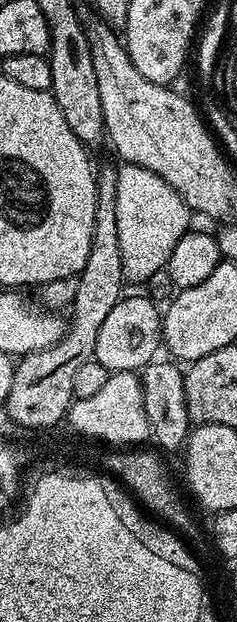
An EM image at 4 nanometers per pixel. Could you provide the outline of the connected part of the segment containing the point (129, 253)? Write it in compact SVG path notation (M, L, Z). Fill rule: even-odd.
M124 163L117 173L118 245L121 246L122 269L129 284L147 284L154 273L165 270L170 255L184 234L190 230L190 212L182 197L166 185L158 173Z

